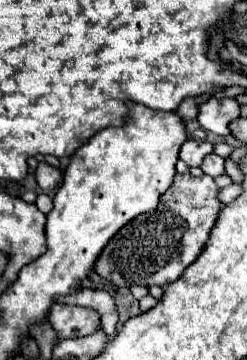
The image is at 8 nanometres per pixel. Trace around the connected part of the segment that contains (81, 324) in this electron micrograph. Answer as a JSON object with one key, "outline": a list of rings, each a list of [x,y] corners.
{"outline":[[[56,305],[50,311],[50,323],[60,339],[92,335],[100,325],[100,315],[78,305]]]}

